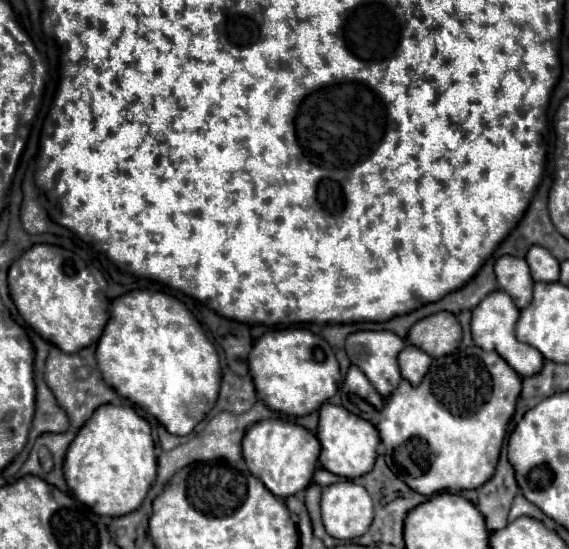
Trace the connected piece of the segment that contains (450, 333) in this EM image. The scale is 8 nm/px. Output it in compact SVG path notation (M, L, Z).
M437 312L411 326L407 342L433 358L447 356L459 346L459 322L451 312Z

